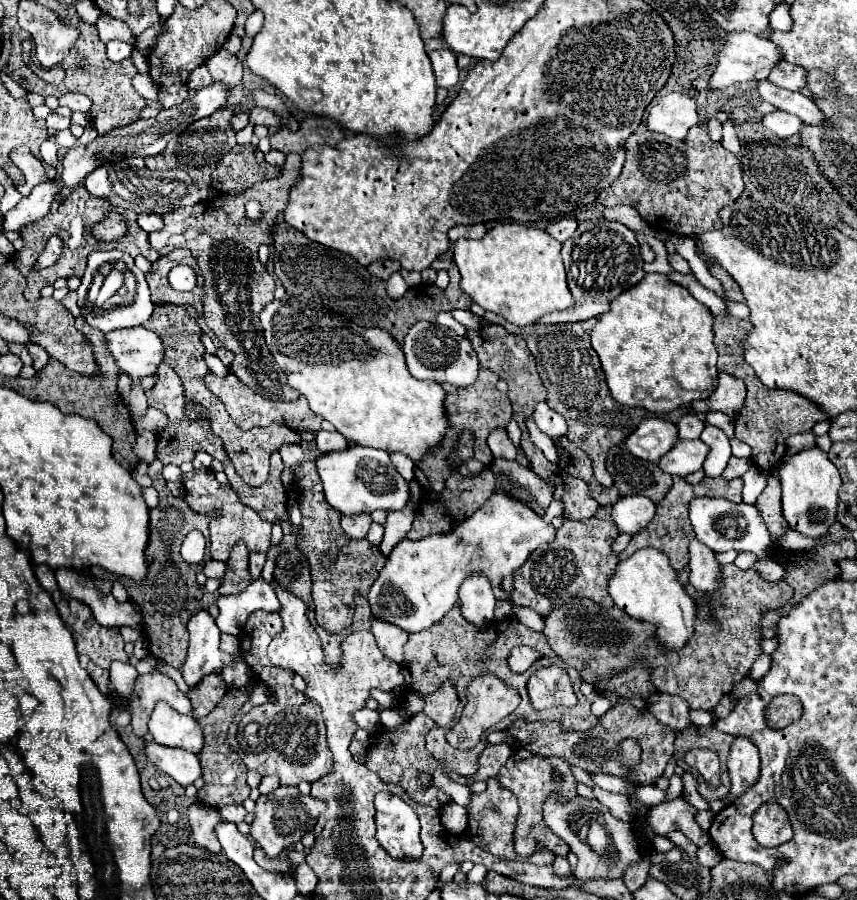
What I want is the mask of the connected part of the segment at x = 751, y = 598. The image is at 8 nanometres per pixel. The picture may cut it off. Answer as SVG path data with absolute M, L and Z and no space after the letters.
M724 565L722 567L720 583L722 583L722 587L716 589L712 593L712 599L708 601L716 621L708 623L708 621L696 619L694 635L686 641L686 645L680 651L662 649L662 645L656 637L656 625L632 619L632 617L628 617L628 613L620 611L618 607L606 609L606 607L602 607L602 605L598 605L590 599L572 599L566 605L554 607L548 613L548 617L544 617L546 627L544 627L542 635L546 635L546 641L552 647L552 651L558 655L558 659L564 661L566 665L574 667L582 675L582 681L586 681L586 683L598 683L600 679L610 679L610 677L622 673L622 669L628 669L638 659L644 659L644 665L650 671L650 681L658 691L682 697L688 703L690 709L712 711L724 693L730 693L732 687L738 681L748 677L752 663L762 653L760 651L760 641L762 641L762 637L760 637L760 617L766 611L780 609L782 605L786 605L792 599L792 593L794 593L792 587L784 581L770 583L770 581L760 579L754 569L742 571L736 565Z

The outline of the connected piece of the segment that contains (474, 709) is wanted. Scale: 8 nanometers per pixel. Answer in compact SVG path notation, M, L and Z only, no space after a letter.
M490 673L484 677L476 677L470 685L468 685L468 703L458 719L456 725L452 725L446 733L448 743L456 749L472 749L482 733L486 733L490 727L494 727L496 723L500 723L504 717L508 717L516 705L520 705L520 697L514 689L508 689L508 685L502 685L502 681L498 677L492 677Z

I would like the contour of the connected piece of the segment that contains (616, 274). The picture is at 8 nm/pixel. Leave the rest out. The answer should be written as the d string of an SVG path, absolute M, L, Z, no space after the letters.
M604 217L580 221L576 233L562 243L562 257L568 275L568 287L574 295L574 305L566 311L546 313L538 323L574 323L598 317L610 309L610 303L624 291L636 285L646 273L640 255L636 233L622 223Z

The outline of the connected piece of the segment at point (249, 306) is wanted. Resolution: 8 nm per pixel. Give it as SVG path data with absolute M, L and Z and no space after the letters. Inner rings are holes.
M286 155L282 177L272 181L256 183L248 193L240 197L216 197L212 201L188 207L188 213L166 213L164 229L152 233L148 239L160 255L168 255L172 249L188 249L198 261L204 279L204 317L216 339L234 353L234 363L230 371L250 389L268 397L272 401L294 401L298 391L286 381L286 373L274 363L272 353L264 343L264 333L260 329L260 311L274 299L274 279L258 261L258 247L272 245L272 229L280 213L288 205L290 189L300 181L300 155ZM248 199L258 199L262 203L264 217L260 223L252 223L244 215L244 203Z

